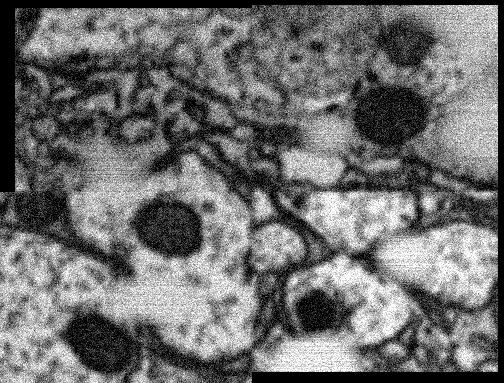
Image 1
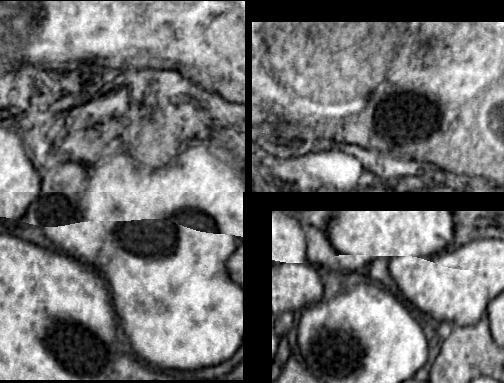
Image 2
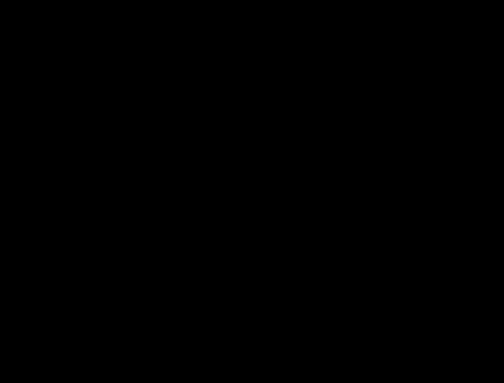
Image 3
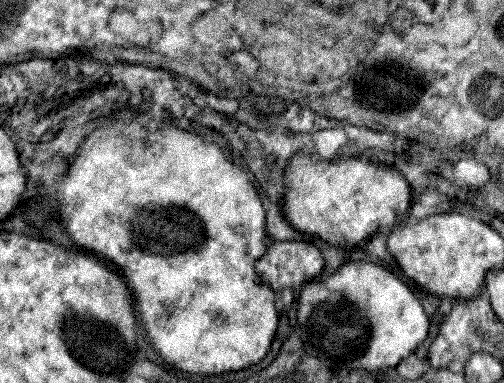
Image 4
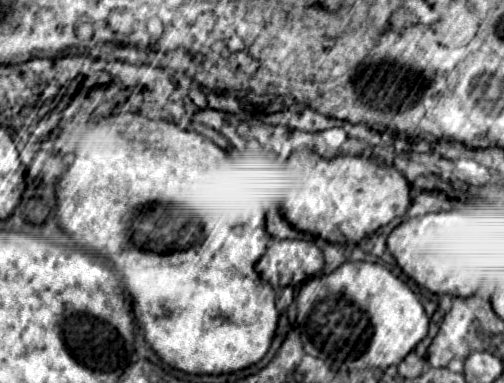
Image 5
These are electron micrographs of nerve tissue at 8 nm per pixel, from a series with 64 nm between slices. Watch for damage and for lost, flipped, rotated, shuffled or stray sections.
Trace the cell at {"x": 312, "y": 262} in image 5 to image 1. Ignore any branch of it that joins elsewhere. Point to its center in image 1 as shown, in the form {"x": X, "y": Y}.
{"x": 270, "y": 247}

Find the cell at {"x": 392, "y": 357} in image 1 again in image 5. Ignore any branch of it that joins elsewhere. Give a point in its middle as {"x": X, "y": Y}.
{"x": 410, "y": 366}

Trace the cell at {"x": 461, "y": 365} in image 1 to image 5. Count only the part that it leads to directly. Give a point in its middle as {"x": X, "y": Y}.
{"x": 480, "y": 367}

